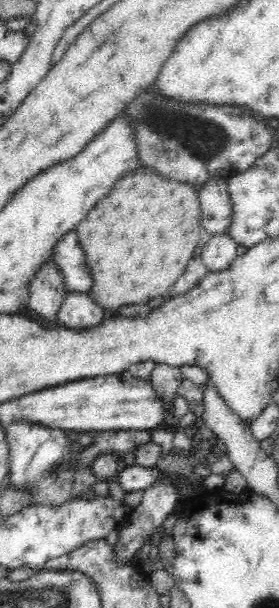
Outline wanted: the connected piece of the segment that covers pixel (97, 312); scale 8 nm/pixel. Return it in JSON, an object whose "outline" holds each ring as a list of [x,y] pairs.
{"outline":[[[66,292],[58,310],[57,324],[73,331],[88,331],[104,323],[104,311],[89,293]]]}

